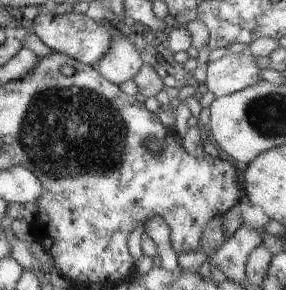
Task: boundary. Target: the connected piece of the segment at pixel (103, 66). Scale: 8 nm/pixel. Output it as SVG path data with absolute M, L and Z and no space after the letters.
M113 30L113 42L107 54L93 66L105 80L118 87L133 80L145 62L135 44L121 32Z

